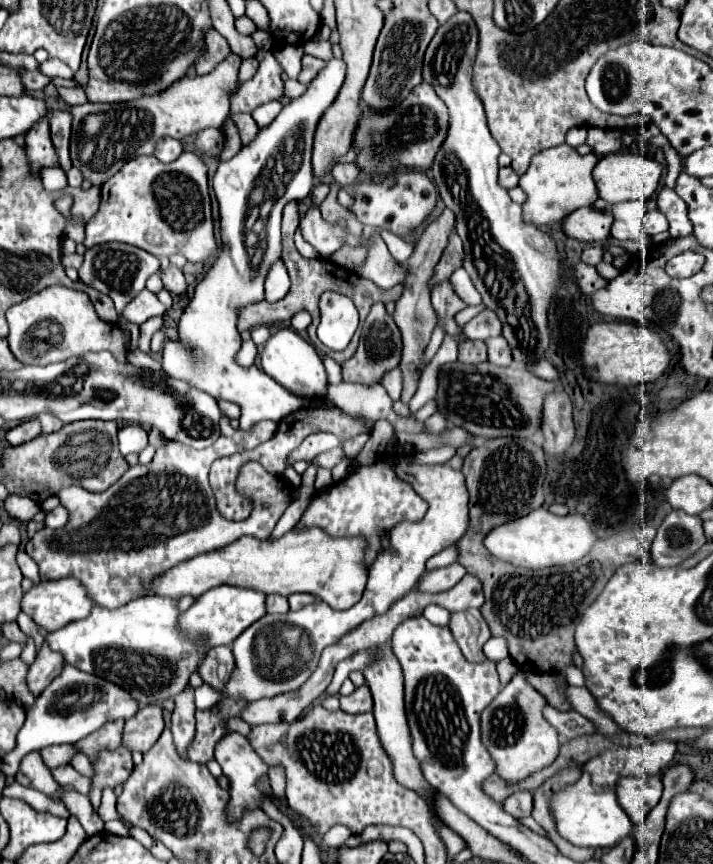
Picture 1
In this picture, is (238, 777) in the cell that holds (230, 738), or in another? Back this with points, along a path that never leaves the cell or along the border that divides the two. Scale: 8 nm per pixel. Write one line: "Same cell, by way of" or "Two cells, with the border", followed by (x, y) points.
Same cell, by way of (235, 758)

